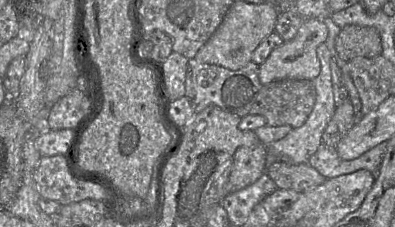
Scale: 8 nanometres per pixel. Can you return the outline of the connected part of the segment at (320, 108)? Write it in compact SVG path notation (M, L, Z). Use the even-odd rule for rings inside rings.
M325 43L317 47L316 53L320 61L321 69L319 75L313 80L316 89L316 100L313 110L301 127L294 128L282 139L274 141L270 145L265 145L268 149L266 170L267 167L274 162L291 163L293 165L308 163L309 158L315 154L322 144L323 133L336 109L330 69L330 62L333 55Z

